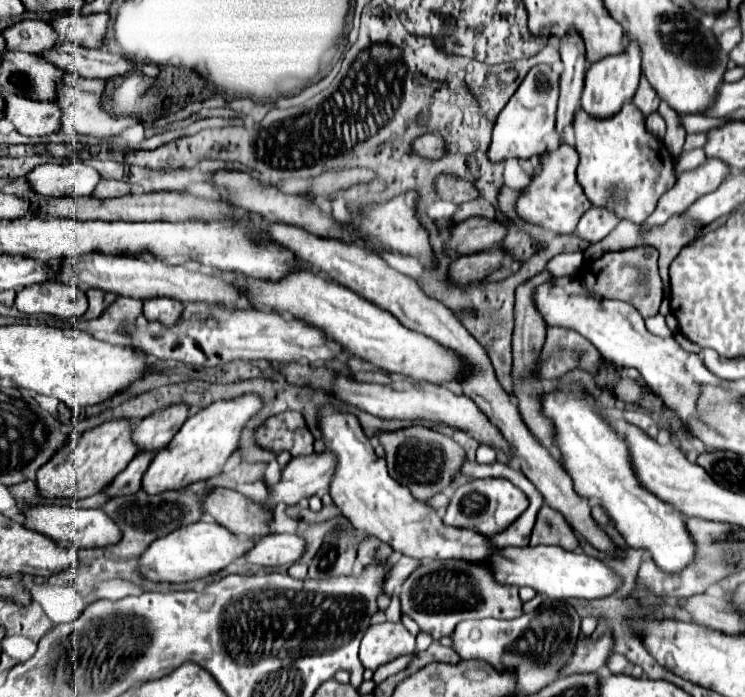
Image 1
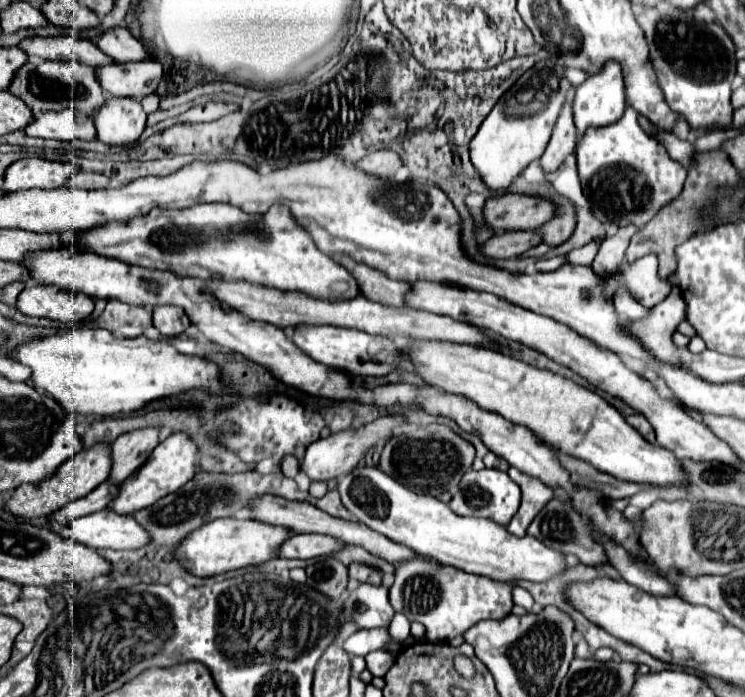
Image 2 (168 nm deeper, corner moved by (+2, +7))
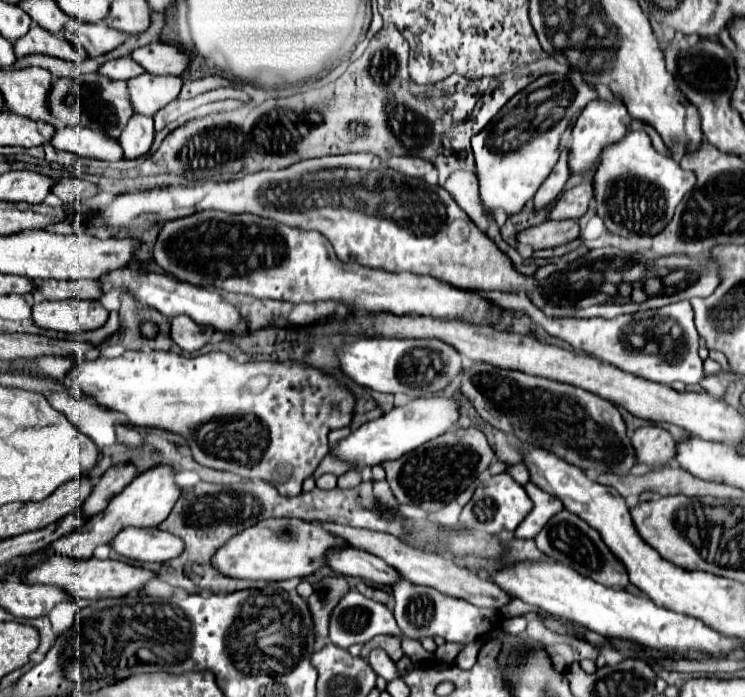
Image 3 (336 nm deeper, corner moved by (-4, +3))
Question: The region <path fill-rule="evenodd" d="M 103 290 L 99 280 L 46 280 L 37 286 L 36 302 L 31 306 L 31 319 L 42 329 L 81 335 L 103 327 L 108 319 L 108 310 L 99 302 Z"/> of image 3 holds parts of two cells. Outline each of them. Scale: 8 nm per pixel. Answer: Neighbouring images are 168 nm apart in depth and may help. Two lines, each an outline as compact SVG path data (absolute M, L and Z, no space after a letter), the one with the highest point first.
M46 280L37 286L34 297L36 301L80 299L99 302L104 294L99 280Z
M41 300L31 306L31 319L42 329L81 335L103 327L109 312L98 301Z

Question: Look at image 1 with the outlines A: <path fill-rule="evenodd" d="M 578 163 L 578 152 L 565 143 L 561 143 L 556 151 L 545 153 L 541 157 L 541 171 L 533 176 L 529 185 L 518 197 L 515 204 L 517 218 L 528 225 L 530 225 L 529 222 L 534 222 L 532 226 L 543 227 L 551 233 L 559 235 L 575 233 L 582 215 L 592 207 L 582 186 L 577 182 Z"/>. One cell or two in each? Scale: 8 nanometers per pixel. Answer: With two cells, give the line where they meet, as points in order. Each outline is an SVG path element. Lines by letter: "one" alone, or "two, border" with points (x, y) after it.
A: one

